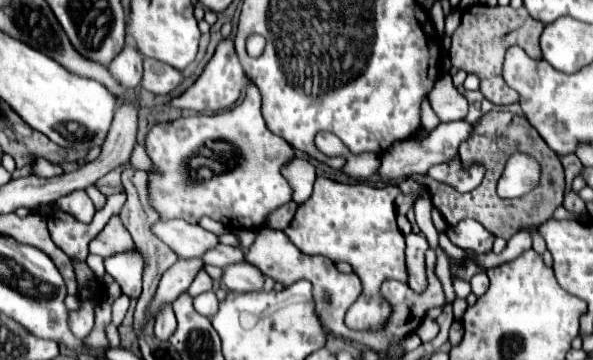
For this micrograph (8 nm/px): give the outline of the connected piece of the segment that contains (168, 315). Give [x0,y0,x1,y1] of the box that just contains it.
[154,307,176,341]

